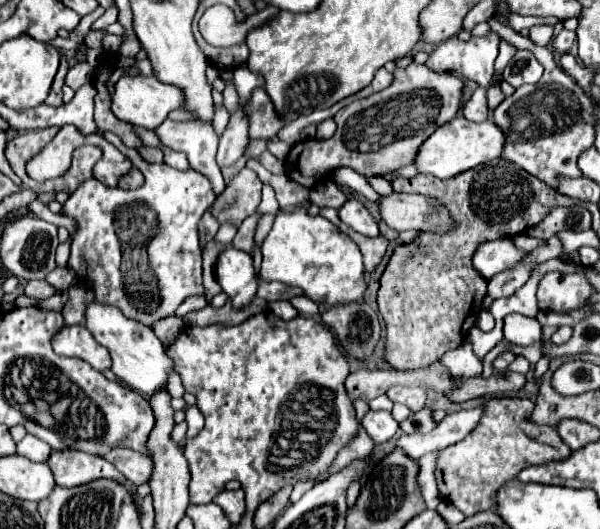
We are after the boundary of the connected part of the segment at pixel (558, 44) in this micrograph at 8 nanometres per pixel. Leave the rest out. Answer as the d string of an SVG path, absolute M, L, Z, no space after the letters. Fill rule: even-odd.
M562 30L556 38L554 38L554 50L558 52L558 54L564 54L564 52L568 52L570 48L572 48L572 44L574 44L574 40L576 40L576 32L572 32L572 30Z

